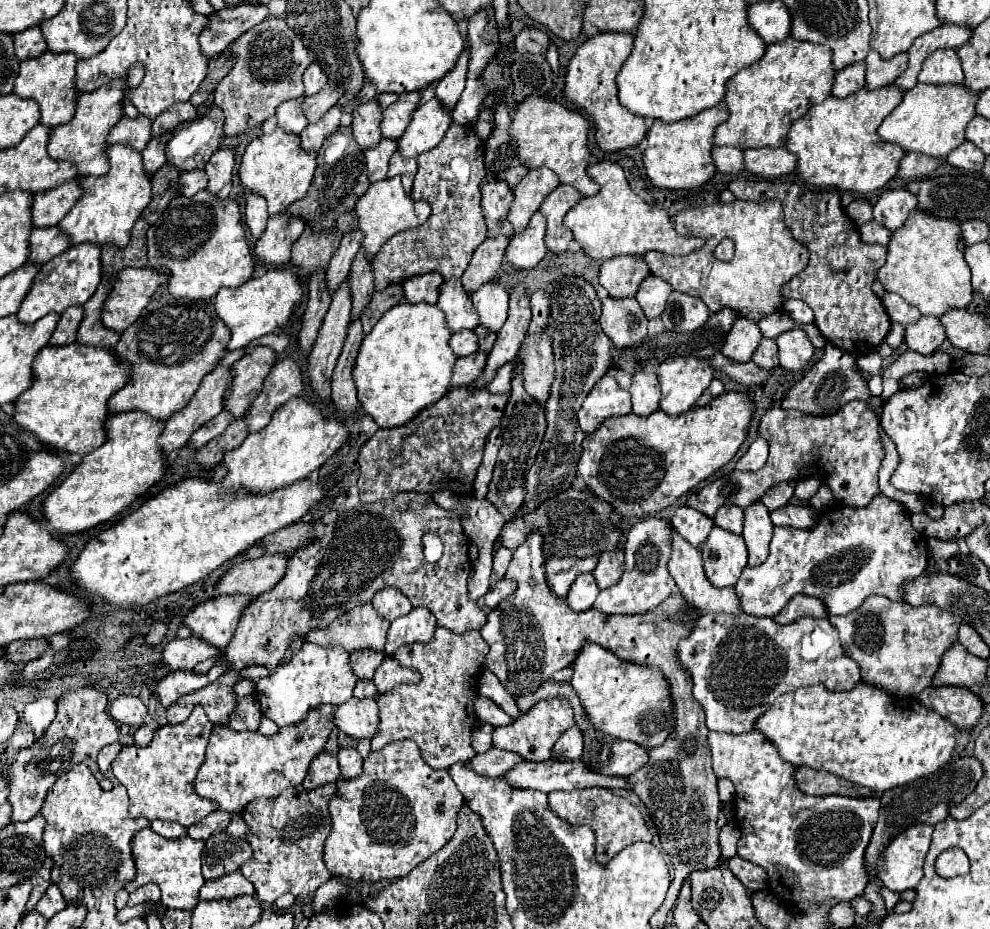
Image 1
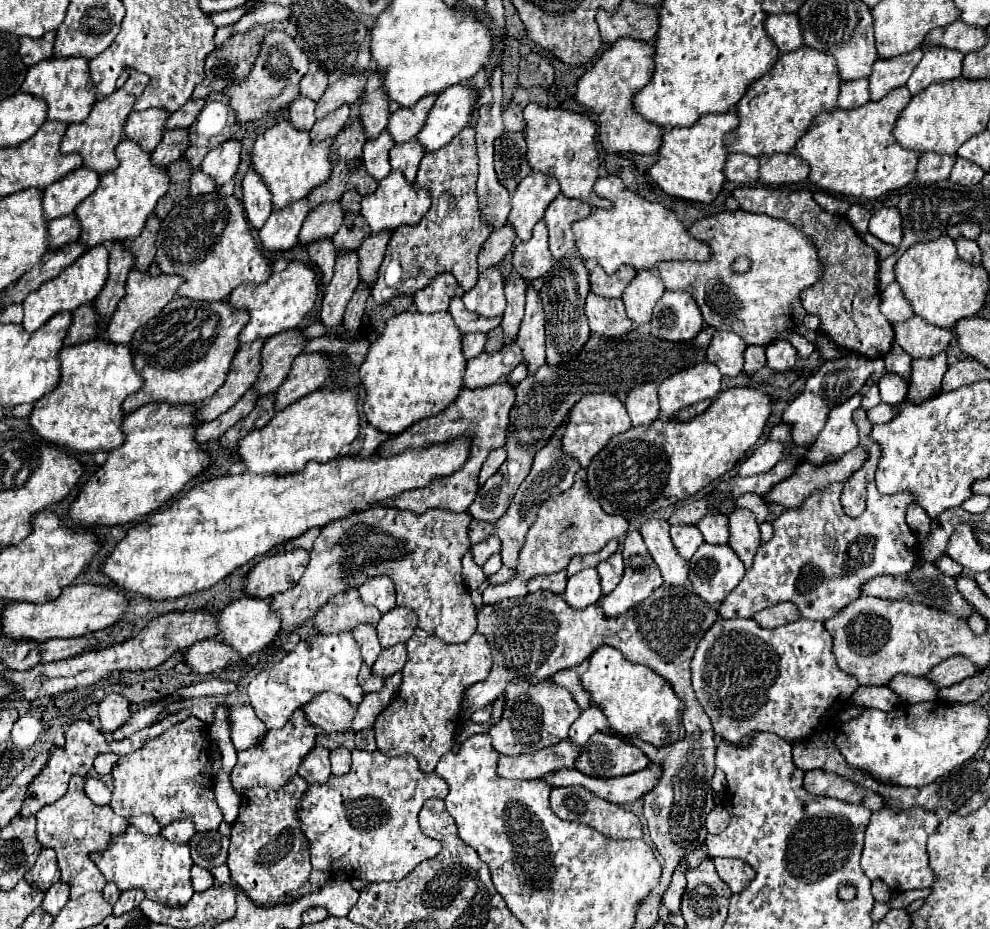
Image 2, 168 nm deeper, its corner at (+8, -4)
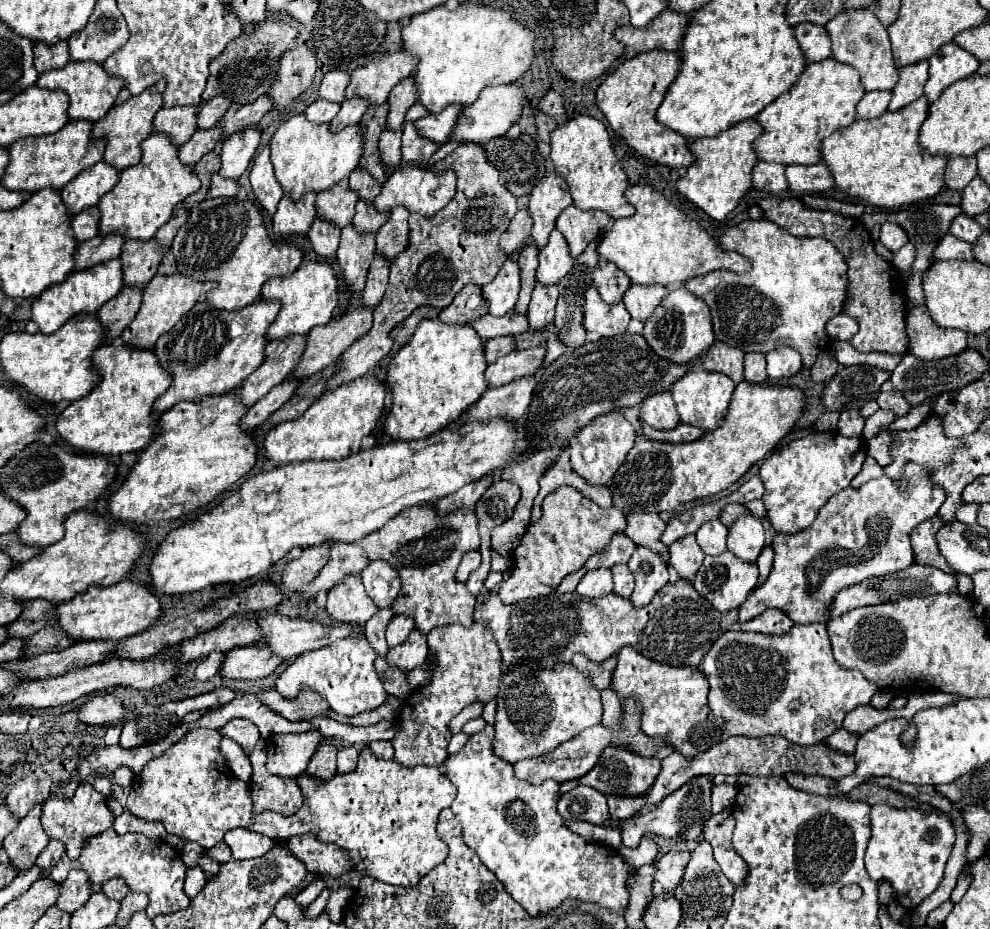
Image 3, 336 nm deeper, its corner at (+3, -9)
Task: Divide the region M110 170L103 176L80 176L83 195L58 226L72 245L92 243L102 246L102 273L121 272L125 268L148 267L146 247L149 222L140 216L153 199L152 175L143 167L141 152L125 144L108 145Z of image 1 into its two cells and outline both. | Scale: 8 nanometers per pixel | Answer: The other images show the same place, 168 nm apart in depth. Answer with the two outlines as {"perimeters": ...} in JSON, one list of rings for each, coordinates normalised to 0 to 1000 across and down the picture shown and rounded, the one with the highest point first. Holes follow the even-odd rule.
{"perimeters":[[[[126,155],[109,156],[107,163],[111,183],[104,189],[81,189],[84,210],[70,226],[59,243],[73,264],[93,262],[112,263],[126,267],[133,255],[133,245],[155,214],[154,188],[144,180],[142,164]]],[[[141,234],[133,245],[132,258],[126,267],[106,263],[103,266],[103,294],[119,295],[126,288],[149,287],[147,252],[151,244],[151,239]]]]}

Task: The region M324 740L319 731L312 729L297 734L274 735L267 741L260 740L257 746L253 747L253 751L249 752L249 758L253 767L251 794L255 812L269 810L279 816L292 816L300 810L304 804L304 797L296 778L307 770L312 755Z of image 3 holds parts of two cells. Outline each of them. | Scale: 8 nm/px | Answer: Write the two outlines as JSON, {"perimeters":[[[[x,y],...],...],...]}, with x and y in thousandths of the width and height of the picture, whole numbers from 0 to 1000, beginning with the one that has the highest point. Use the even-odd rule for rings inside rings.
{"perimeters":[[[[319,785],[272,793],[269,798],[269,829],[275,834],[301,837],[310,829],[315,813],[327,797]]],[[[263,797],[256,808],[252,809],[256,826],[254,837],[254,855],[256,872],[277,873],[282,878],[298,877],[307,865],[305,850],[299,837],[289,837],[272,833],[269,829],[270,799]]]]}

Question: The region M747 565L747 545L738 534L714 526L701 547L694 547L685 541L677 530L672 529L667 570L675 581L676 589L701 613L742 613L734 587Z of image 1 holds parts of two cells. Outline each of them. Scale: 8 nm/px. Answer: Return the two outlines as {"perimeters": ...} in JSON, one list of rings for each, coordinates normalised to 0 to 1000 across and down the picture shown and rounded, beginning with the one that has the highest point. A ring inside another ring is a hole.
{"perimeters":[[[[721,566],[707,592],[710,612],[718,630],[723,633],[742,632],[756,608],[753,581],[745,575]]],[[[679,569],[679,580],[677,584],[676,606],[674,614],[682,625],[683,634],[687,636],[695,648],[700,650],[708,660],[722,661],[748,661],[746,647],[742,639],[741,632],[723,633],[718,630],[710,612],[709,595],[707,589],[701,589],[692,582],[684,571]]]]}

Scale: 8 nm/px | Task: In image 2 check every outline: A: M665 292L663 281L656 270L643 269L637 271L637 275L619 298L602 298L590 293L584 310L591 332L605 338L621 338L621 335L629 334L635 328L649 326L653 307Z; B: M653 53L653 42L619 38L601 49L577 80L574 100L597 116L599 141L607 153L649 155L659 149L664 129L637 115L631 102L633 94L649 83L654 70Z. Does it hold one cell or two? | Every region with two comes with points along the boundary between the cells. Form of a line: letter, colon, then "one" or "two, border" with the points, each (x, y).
A: two, border (620, 297), (625, 313), (635, 327)
B: one

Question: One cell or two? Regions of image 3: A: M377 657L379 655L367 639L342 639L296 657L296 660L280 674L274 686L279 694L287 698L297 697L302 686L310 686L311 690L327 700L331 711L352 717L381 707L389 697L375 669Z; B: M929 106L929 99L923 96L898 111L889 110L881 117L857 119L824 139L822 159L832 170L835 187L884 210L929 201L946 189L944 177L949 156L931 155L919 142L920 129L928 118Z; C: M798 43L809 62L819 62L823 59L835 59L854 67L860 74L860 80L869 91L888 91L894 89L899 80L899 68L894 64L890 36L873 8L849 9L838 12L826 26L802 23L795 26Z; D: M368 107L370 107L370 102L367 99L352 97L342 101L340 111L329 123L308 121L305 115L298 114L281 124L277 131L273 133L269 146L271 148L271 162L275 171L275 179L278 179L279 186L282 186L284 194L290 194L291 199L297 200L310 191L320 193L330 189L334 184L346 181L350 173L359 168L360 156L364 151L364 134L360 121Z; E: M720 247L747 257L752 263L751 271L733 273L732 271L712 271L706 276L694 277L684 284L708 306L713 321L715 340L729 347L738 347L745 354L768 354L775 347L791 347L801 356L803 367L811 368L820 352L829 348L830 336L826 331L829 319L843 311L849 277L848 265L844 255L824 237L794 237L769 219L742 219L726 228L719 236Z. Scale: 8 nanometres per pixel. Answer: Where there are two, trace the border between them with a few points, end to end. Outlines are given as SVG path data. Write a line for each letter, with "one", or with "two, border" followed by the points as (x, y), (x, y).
A: one
B: one
C: two, border (825, 26), (824, 30), (829, 35), (833, 57)
D: two, border (329, 123), (328, 125), (333, 131), (340, 130), (349, 124), (359, 124)
E: one

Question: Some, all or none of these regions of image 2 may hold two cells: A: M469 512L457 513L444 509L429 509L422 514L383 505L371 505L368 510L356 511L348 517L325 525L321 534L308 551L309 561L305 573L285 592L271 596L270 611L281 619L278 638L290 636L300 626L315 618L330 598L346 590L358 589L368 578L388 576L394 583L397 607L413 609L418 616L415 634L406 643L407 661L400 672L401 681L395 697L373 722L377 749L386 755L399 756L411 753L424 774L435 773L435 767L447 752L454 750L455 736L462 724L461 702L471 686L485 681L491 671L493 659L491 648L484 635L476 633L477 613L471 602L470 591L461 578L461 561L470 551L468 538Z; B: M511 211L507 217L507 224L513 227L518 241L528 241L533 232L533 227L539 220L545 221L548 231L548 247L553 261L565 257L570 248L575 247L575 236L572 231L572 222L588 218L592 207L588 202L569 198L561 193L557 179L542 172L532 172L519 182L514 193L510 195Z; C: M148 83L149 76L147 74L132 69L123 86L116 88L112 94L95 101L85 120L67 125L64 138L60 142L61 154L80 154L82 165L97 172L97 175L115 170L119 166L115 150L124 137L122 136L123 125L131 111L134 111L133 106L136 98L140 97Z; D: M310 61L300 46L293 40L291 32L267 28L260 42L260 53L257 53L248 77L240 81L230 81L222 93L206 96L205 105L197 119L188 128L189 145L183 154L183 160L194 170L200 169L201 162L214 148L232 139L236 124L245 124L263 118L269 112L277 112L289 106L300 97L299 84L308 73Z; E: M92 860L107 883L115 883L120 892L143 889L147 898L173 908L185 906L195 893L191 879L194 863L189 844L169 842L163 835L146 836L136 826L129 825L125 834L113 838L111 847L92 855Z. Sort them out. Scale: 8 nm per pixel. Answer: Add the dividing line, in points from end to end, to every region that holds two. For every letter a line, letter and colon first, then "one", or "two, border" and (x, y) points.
A: two, border (418, 627), (448, 642), (465, 641), (475, 633)
B: two, border (560, 193), (545, 207), (543, 218)
C: one
D: two, border (221, 93), (228, 100), (236, 123)
E: one

